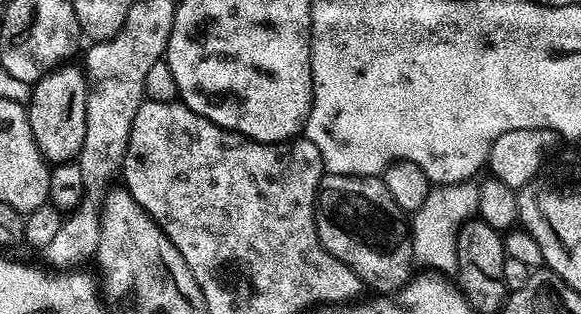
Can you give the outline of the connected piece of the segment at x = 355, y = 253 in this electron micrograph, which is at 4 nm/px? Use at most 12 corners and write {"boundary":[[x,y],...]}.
{"boundary":[[381,176],[321,177],[321,244],[377,294],[410,283],[406,213]]}

